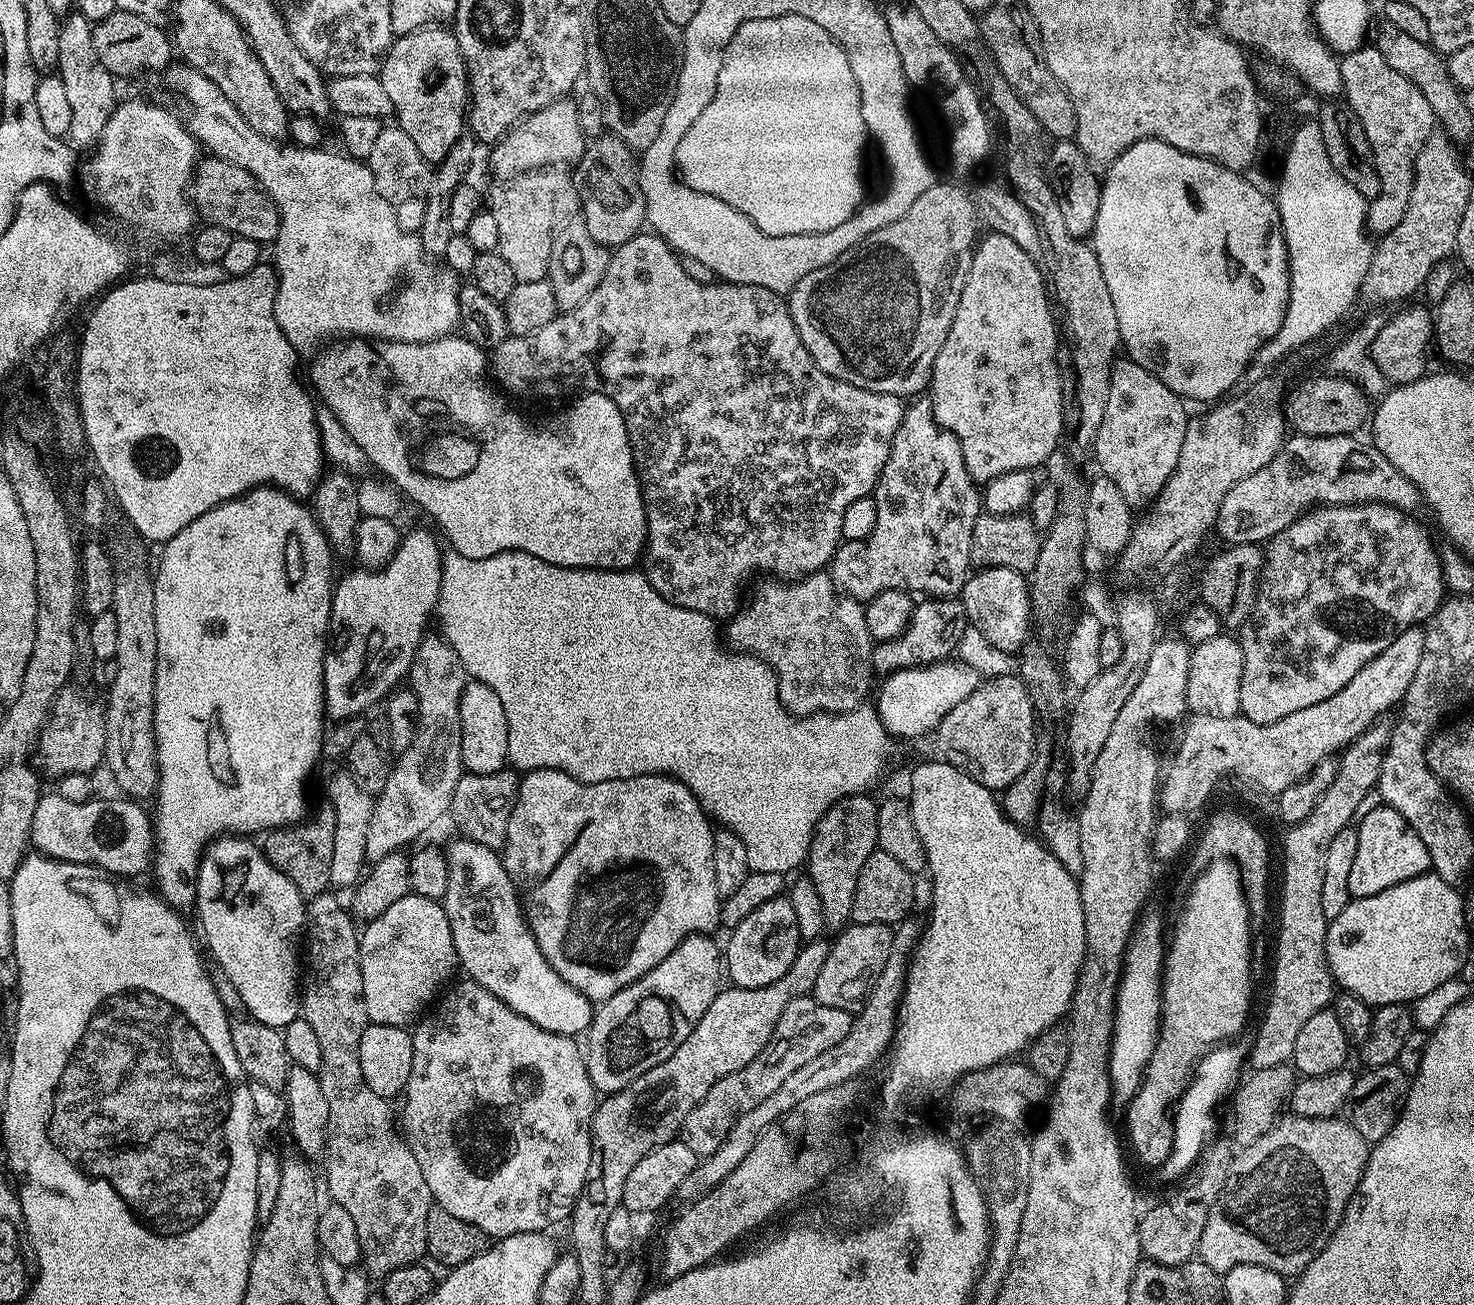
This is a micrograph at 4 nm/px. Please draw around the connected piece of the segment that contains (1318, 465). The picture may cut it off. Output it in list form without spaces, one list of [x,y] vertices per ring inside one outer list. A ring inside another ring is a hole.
[[[1292,434],[1285,439],[1284,444],[1262,466],[1262,470],[1257,470],[1255,474],[1250,474],[1250,478],[1242,478],[1222,498],[1222,506],[1216,515],[1215,531],[1220,531],[1220,536],[1225,541],[1225,545],[1234,544],[1259,544],[1271,540],[1274,534],[1286,530],[1296,519],[1303,516],[1313,506],[1323,506],[1326,504],[1388,504],[1391,508],[1400,508],[1409,514],[1415,513],[1416,507],[1421,507],[1422,497],[1420,491],[1390,462],[1376,445],[1367,439],[1359,440],[1359,435],[1350,436],[1301,436]]]

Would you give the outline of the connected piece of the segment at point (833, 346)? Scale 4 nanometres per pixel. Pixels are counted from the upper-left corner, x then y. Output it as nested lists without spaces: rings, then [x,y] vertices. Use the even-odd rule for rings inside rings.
[[[937,182],[930,186],[930,190],[922,190],[922,194],[918,194],[918,198],[914,198],[914,206],[910,206],[910,210],[906,210],[906,214],[902,214],[902,218],[898,218],[898,222],[890,222],[890,226],[882,226],[882,230],[874,230],[874,234],[870,234],[870,238],[862,238],[862,242],[858,242],[858,246],[846,250],[846,254],[842,254],[842,258],[834,258],[834,262],[830,262],[830,266],[822,266],[822,270],[814,270],[814,274],[806,274],[806,278],[802,278],[802,282],[795,284],[786,296],[790,318],[794,318],[794,326],[802,338],[806,350],[810,350],[814,362],[818,362],[821,370],[831,376],[837,376],[840,380],[850,382],[862,390],[901,398],[919,397],[923,393],[920,391],[923,388],[925,391],[929,387],[932,367],[950,334],[956,307],[960,301],[962,290],[966,286],[966,274],[972,265],[972,253],[978,243],[976,224],[978,225],[978,213],[969,193],[967,196],[962,189],[955,188],[952,184]]]

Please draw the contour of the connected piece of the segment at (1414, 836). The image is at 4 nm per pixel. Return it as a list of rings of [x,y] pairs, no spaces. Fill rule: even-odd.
[[[1369,807],[1359,817],[1360,824],[1358,820],[1358,854],[1354,854],[1354,866],[1350,866],[1350,894],[1353,898],[1382,894],[1382,890],[1390,890],[1390,886],[1398,886],[1398,882],[1420,876],[1432,866],[1422,838],[1408,825],[1406,818],[1402,818],[1398,810],[1379,807]]]

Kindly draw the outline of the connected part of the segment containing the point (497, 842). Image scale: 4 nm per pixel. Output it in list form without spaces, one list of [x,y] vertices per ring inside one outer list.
[[[505,766],[494,774],[474,774],[468,772],[461,776],[458,786],[454,786],[454,798],[450,809],[450,820],[456,823],[456,828],[465,840],[473,840],[487,848],[503,849],[504,839],[510,826],[510,814],[514,810],[516,795],[520,789],[520,776],[511,767]]]

